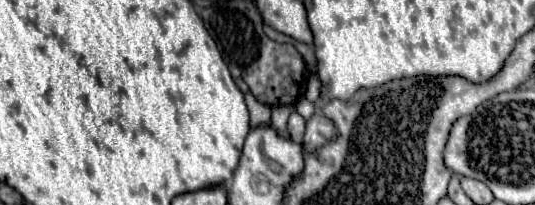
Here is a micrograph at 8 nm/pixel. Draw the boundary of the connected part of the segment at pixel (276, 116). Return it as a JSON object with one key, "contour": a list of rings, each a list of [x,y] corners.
{"contour":[[[285,105],[285,107],[271,107],[271,125],[283,135],[283,137],[289,137],[287,133],[287,119],[291,115],[295,107],[293,105]]]}

